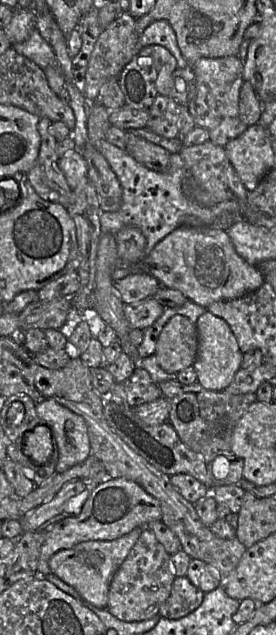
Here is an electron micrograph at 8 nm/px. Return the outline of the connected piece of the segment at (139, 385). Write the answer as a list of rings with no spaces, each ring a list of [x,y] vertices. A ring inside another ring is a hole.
[[[137,367],[123,385],[126,392],[126,404],[131,408],[153,402],[162,397],[160,387],[142,367]]]

